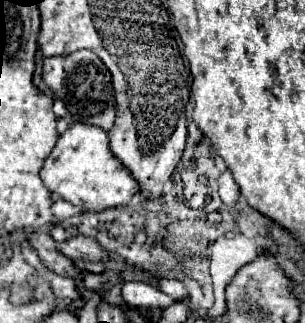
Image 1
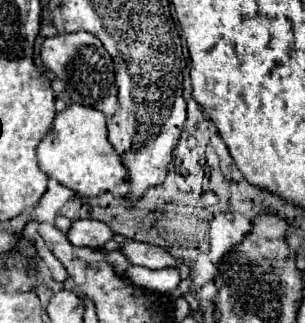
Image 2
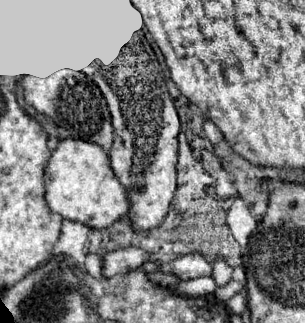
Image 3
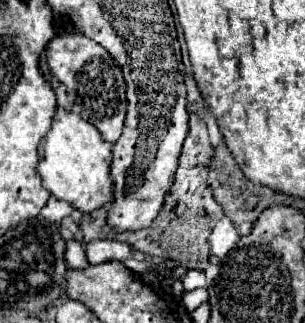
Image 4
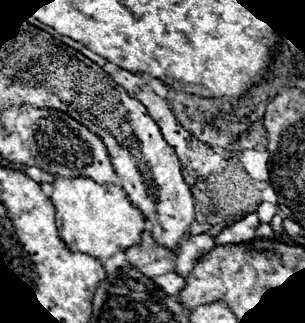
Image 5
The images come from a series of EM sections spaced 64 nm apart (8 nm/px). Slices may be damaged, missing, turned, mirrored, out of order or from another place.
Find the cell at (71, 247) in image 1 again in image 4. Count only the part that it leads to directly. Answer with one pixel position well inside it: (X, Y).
(98, 252)

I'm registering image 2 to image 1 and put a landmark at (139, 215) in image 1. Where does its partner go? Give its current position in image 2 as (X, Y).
(137, 198)

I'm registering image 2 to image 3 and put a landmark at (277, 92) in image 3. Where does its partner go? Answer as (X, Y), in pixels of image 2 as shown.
(288, 109)

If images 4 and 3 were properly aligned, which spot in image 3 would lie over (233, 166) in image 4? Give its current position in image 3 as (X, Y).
(232, 145)

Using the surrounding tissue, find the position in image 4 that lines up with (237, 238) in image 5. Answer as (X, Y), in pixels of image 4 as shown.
(159, 275)

